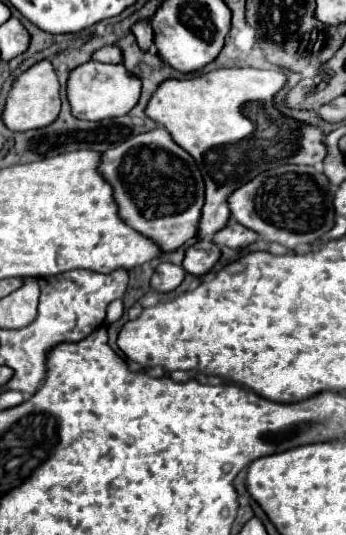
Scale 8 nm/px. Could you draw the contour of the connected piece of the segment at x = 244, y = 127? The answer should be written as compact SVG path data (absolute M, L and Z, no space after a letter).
M222 68L186 80L164 80L148 100L146 116L170 132L172 140L196 160L204 176L206 202L200 216L200 232L196 232L198 240L210 238L226 226L230 192L256 174L278 164L316 166L324 160L324 134L316 126L286 118L272 106L274 94L284 82L286 76L274 70Z

